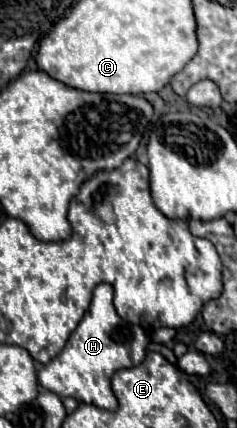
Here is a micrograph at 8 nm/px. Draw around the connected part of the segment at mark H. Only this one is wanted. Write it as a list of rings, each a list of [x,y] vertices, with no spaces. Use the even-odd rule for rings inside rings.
[[[99,284],[93,290],[89,316],[85,316],[73,330],[63,352],[37,372],[39,384],[57,396],[71,396],[79,402],[93,404],[103,410],[115,410],[117,398],[111,390],[111,376],[115,370],[137,366],[145,358],[147,344],[149,336],[145,330],[121,328],[121,318],[113,306],[113,286]]]

